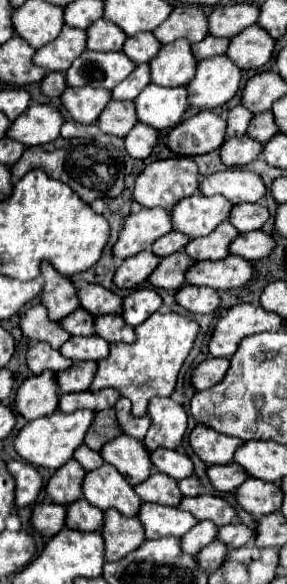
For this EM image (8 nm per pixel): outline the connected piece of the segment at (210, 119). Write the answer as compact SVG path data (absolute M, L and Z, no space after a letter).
M199 111L175 125L167 135L167 147L181 157L195 157L215 151L225 141L225 121L213 111Z

